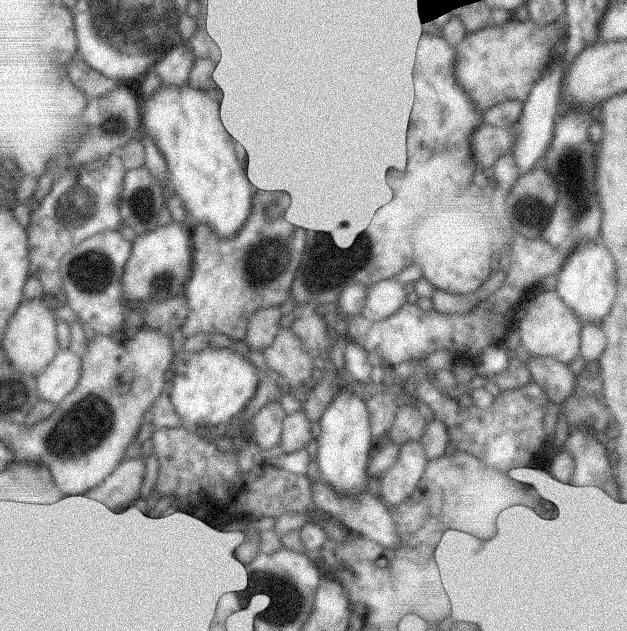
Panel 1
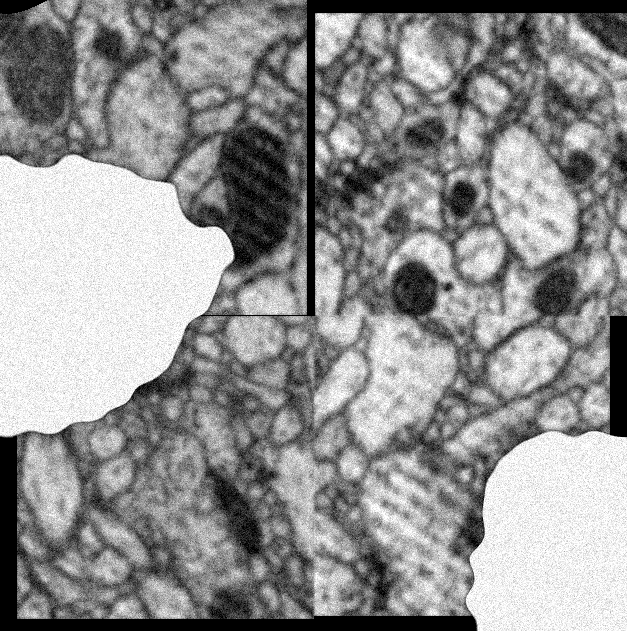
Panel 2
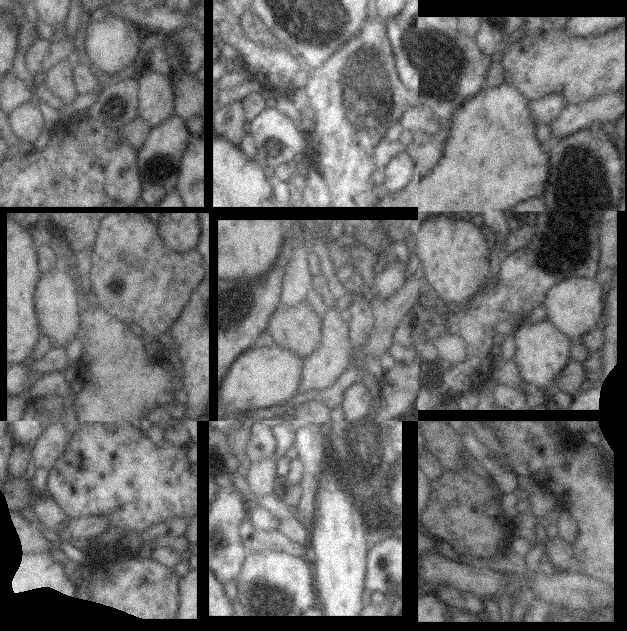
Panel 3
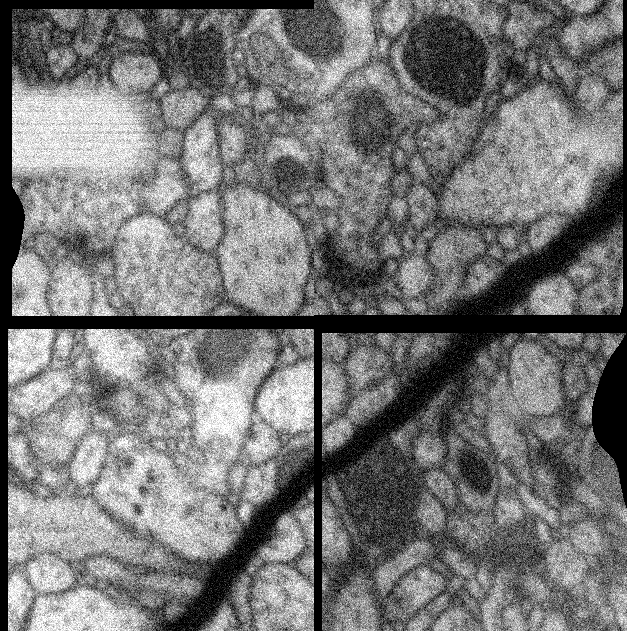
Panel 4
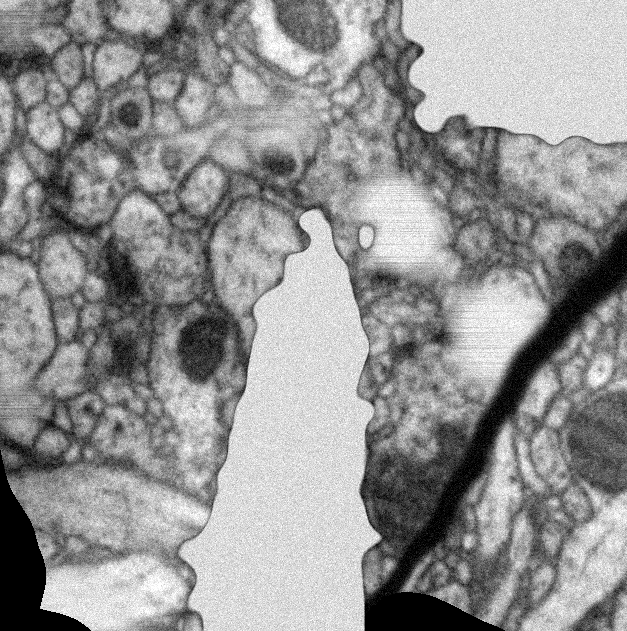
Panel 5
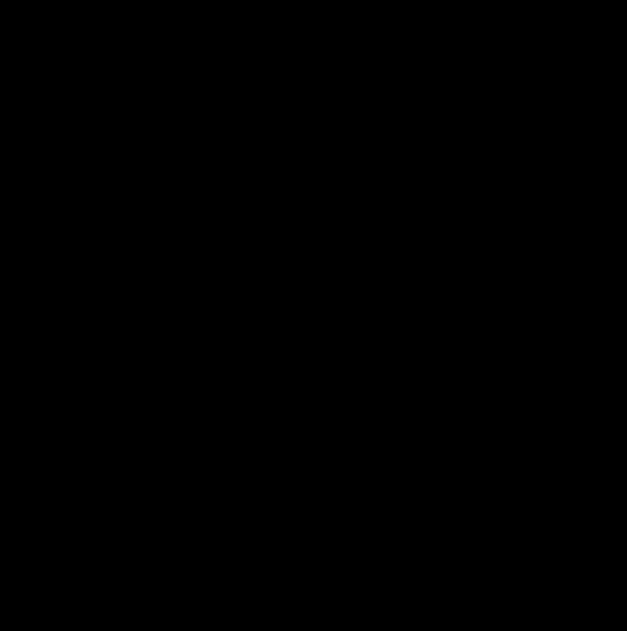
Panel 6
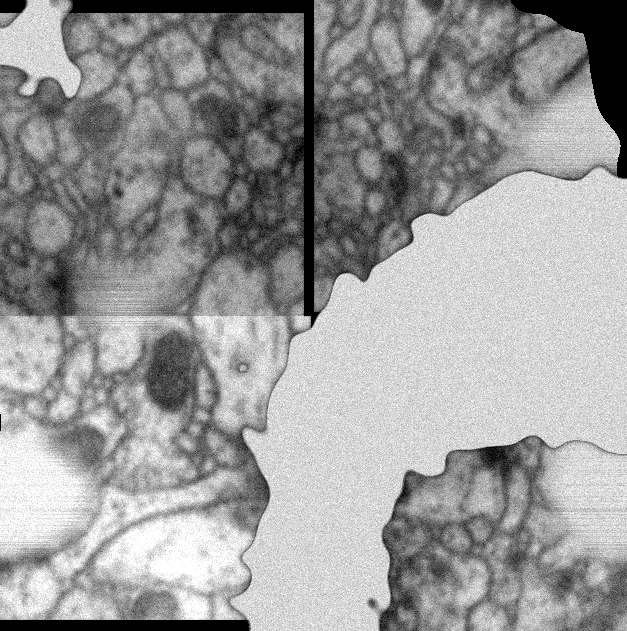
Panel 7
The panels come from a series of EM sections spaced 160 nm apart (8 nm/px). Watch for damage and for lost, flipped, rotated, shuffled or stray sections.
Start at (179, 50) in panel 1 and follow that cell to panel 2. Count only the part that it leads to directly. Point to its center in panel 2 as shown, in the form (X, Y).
(492, 97)

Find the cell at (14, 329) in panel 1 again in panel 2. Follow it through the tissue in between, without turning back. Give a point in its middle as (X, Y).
(340, 316)

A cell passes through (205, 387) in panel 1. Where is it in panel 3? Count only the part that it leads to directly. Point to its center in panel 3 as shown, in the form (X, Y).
(262, 377)

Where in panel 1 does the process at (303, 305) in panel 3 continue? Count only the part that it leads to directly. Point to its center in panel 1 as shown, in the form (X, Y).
(288, 356)

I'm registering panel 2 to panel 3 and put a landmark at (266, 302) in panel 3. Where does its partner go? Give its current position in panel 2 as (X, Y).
(572, 305)

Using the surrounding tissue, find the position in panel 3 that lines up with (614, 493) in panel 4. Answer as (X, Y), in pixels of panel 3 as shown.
(608, 481)

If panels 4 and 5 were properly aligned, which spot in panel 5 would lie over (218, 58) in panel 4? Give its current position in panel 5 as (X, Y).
(205, 46)

